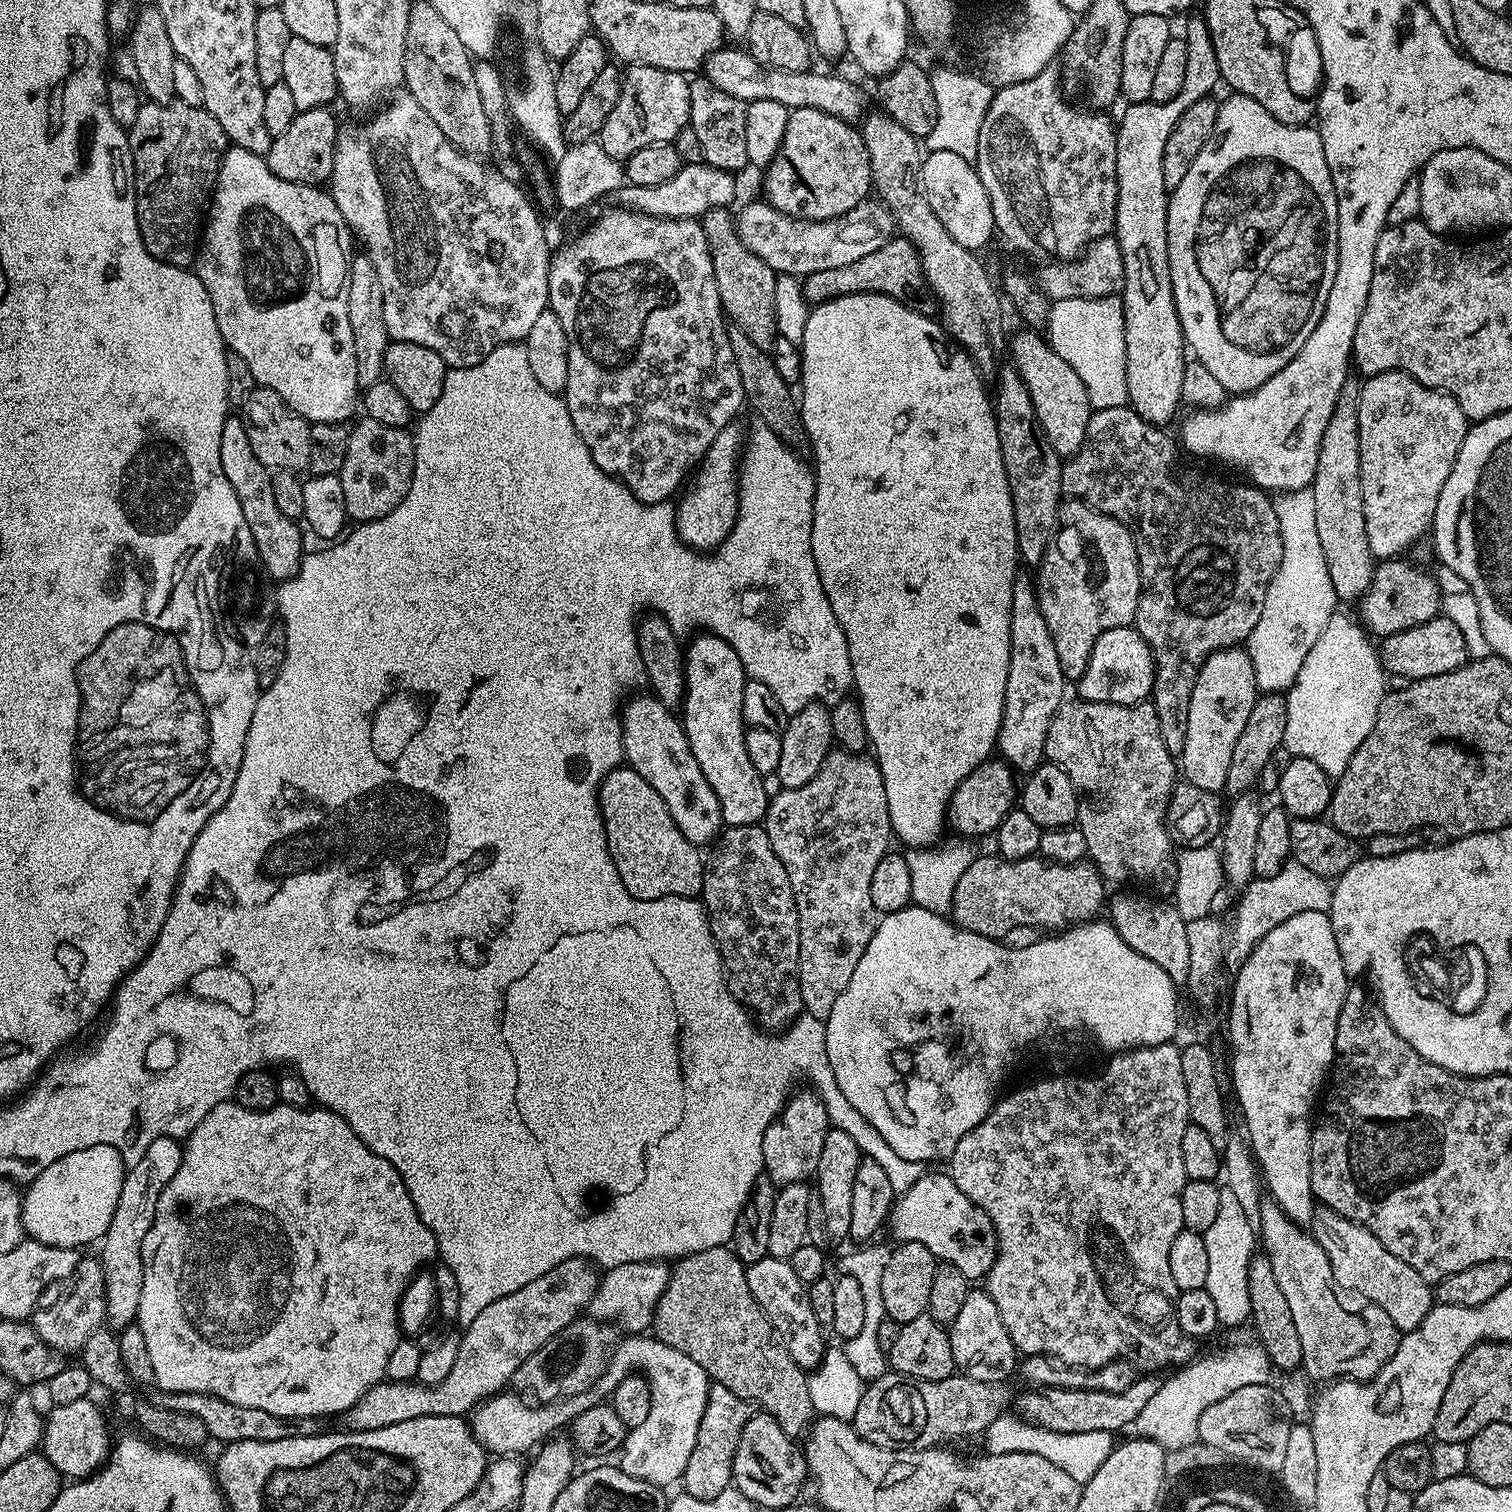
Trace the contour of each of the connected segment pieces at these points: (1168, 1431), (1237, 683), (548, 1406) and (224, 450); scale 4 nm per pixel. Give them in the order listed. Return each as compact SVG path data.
M1250 1340L1230 1347L1227 1352L1202 1356L1177 1369L1177 1373L1168 1380L1161 1381L1158 1392L1150 1398L1136 1419L1134 1430L1141 1439L1156 1441L1165 1451L1197 1443L1198 1420L1207 1407L1244 1386L1271 1381L1272 1367L1259 1341Z
M1243 647L1223 648L1210 654L1200 668L1194 682L1194 694L1190 694L1190 718L1186 722L1186 746L1178 764L1187 783L1198 786L1198 790L1224 792L1226 774L1230 774L1230 762L1234 758L1234 746L1238 734L1254 710L1258 695L1254 666Z
M591 1391L583 1392L577 1396L567 1396L564 1400L544 1402L539 1406L529 1402L523 1395L508 1395L497 1394L483 1401L470 1416L472 1433L475 1434L484 1449L497 1457L528 1451L528 1453L531 1453L545 1438L559 1433L556 1431L563 1424L565 1427L571 1417L582 1414L594 1403L594 1396L592 1396Z
M228 415L222 426L222 443L218 445L218 458L222 458L222 474L226 474L230 486L234 486L234 494L238 494L238 506L242 506L246 526L250 526L261 569L269 577L272 575L276 582L291 580L294 574L300 572L300 561L306 555L304 540L300 537L301 525L286 518L286 514L278 510L278 505L274 502L272 472L265 464L258 462L258 454L254 454L250 447L250 438L246 438L246 423L237 416Z

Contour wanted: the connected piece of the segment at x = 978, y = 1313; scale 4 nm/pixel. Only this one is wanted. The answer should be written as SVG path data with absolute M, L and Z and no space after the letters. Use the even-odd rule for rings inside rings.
M987 1290L969 1291L966 1302L958 1318L947 1329L950 1338L950 1350L954 1354L956 1372L966 1378L974 1378L974 1382L994 1382L1003 1384L1018 1368L1018 1353L1010 1334L1006 1334L1006 1325L1002 1322L1002 1314L998 1314L998 1306L994 1306L994 1298L990 1298Z

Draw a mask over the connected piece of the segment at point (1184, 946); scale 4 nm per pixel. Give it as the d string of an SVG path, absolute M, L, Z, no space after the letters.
M1122 894L1113 902L1111 899L1108 908L1110 923L1132 950L1137 950L1144 958L1157 963L1166 974L1170 975L1170 980L1176 987L1185 987L1189 980L1190 968L1190 946L1187 944L1186 933L1188 923L1173 903L1152 898L1142 894Z

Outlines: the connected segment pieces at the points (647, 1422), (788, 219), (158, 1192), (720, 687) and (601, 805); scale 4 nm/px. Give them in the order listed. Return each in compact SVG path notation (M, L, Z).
M632 1334L617 1343L608 1368L594 1385L597 1397L604 1398L612 1393L630 1375L630 1370L639 1370L648 1379L650 1386L650 1415L642 1421L642 1426L634 1426L624 1440L618 1456L618 1467L634 1478L651 1484L669 1486L683 1477L686 1462L694 1450L698 1438L698 1426L706 1410L710 1381L706 1370L686 1354L663 1344L659 1338L648 1334Z
M876 198L863 200L854 210L846 210L846 214L829 220L800 220L760 200L735 213L736 233L746 250L758 254L758 258L765 260L777 274L785 276L803 278L818 270L848 266L863 255L886 246L897 231L892 211Z
M159 1136L142 1154L142 1159L125 1171L122 1182L122 1194L118 1194L118 1206L114 1210L114 1218L110 1218L110 1226L99 1245L98 1259L104 1268L106 1278L106 1314L107 1327L119 1330L133 1323L138 1314L138 1298L142 1298L142 1246L146 1234L150 1234L150 1226L154 1226L158 1198L162 1198L162 1190L174 1174L178 1174L178 1166L184 1157L184 1149L179 1139L171 1136Z
M696 634L692 638L692 645L687 645L684 654L684 702L682 705L682 713L684 712L682 723L686 738L690 742L690 750L698 766L702 766L702 774L706 774L706 782L710 782L714 794L718 794L724 824L734 827L760 824L768 812L770 792L764 789L765 777L754 768L746 752L744 741L746 725L742 714L742 690L746 679L746 669L740 661L740 653L733 650L732 645L727 644L723 636Z
M613 766L605 772L604 781L598 789L598 816L604 822L604 843L606 851L612 859L612 867L618 870L620 882L634 898L653 900L663 896L699 897L704 891L704 866L702 852L695 844L691 844L678 830L674 818L670 818L670 810L666 810L666 802L658 798L658 790L642 778L633 768Z

